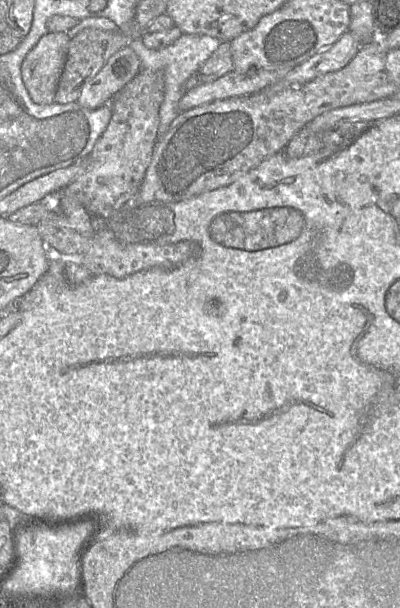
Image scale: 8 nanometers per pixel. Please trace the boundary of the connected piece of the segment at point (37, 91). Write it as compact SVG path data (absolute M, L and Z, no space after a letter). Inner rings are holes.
M48 32L26 55L21 66L21 75L34 103L55 103L54 98L66 62L69 42L70 38L65 32Z

